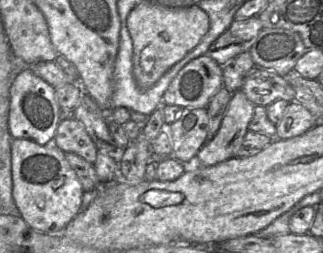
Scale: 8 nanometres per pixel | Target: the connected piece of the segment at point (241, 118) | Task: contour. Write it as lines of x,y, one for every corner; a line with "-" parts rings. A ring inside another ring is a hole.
243,91
232,93
219,130
200,149
195,163
189,165
212,166
235,157
249,130
254,108

